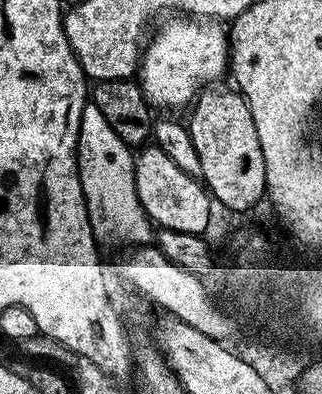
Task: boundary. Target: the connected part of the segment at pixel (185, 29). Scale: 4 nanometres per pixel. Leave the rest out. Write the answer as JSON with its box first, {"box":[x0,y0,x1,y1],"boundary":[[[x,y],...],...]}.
{"box":[136,18,228,110],"boundary":[[[170,18],[166,24],[166,29],[155,38],[154,41],[149,41],[148,47],[145,49],[144,55],[140,60],[140,67],[136,73],[137,79],[142,86],[142,92],[146,96],[146,103],[158,108],[183,108],[183,110],[189,109],[193,105],[197,95],[203,88],[213,85],[222,75],[227,75],[228,72],[228,32],[225,27],[219,21],[216,20],[203,20],[201,18]]]}

